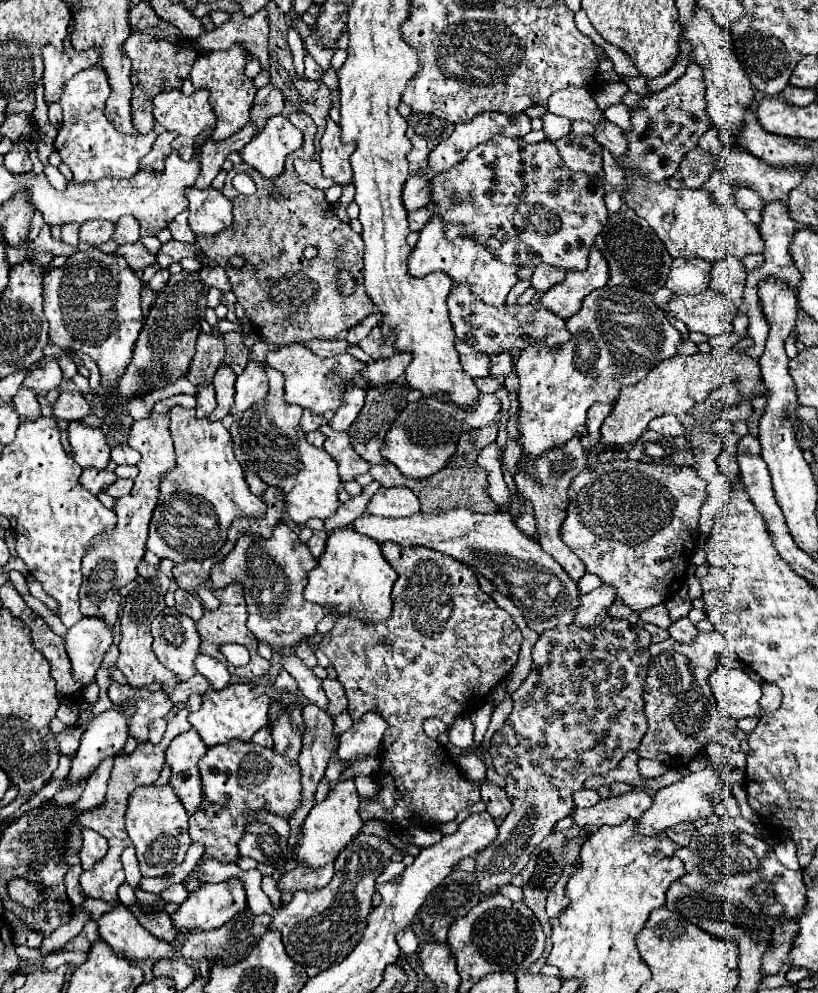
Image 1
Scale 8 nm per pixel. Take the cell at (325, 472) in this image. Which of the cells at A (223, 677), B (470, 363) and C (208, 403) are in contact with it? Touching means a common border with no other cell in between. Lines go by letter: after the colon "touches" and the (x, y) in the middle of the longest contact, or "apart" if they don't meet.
A: apart
B: apart
C: apart

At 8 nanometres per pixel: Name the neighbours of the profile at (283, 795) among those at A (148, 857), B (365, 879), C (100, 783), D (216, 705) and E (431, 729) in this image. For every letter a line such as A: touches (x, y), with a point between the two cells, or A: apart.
A: touches (188, 829)
B: touches (218, 859)
C: apart
D: touches (228, 741)
E: apart

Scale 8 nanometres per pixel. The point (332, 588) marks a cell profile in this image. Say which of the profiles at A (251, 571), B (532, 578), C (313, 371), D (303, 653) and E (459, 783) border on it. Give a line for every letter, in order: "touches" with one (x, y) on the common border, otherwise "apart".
A: touches (306, 597)
B: touches (365, 536)
C: apart
D: apart
E: touches (366, 623)

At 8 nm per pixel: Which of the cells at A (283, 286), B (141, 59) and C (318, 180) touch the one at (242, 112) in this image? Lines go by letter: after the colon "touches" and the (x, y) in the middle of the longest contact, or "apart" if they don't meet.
A: apart
B: touches (192, 65)
C: apart

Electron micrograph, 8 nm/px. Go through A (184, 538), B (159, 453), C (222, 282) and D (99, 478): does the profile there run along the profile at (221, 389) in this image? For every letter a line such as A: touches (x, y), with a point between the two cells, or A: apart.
A: touches (213, 421)
B: apart
C: apart
D: apart

